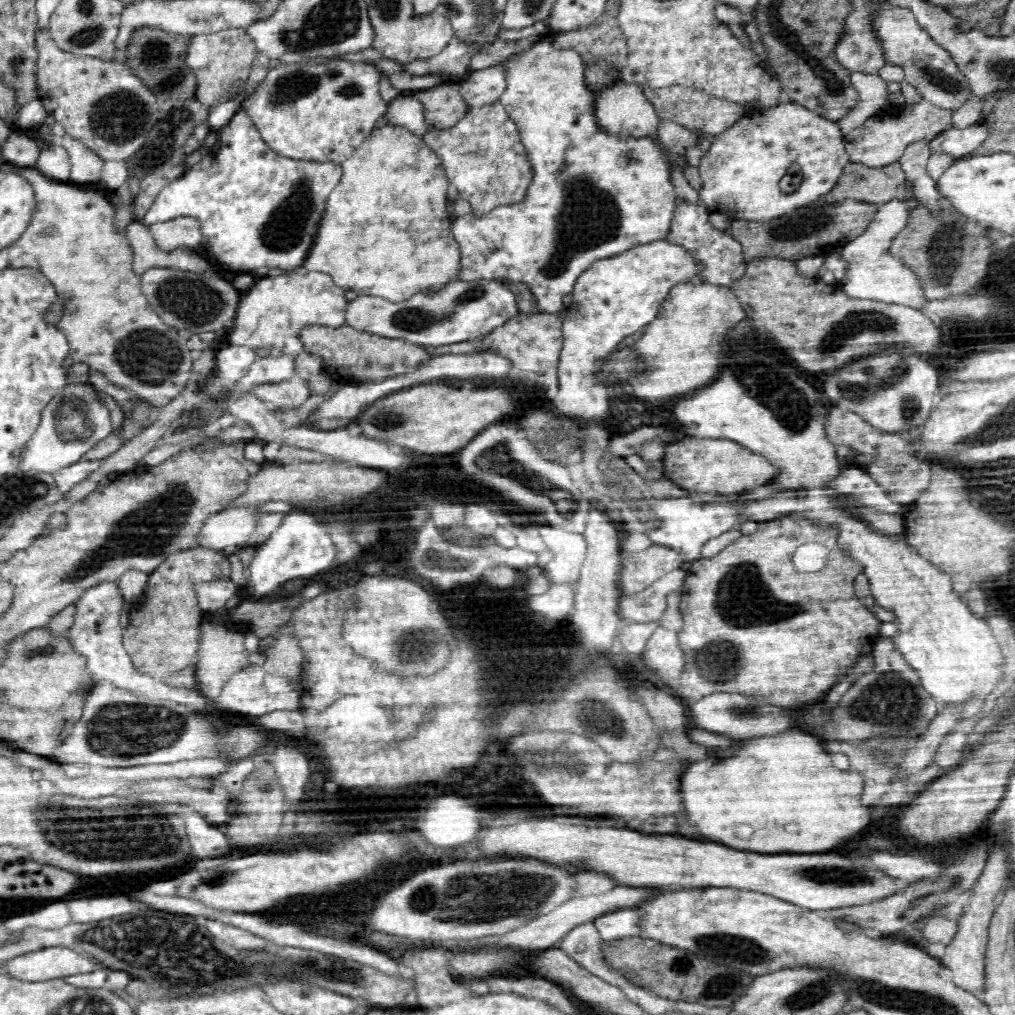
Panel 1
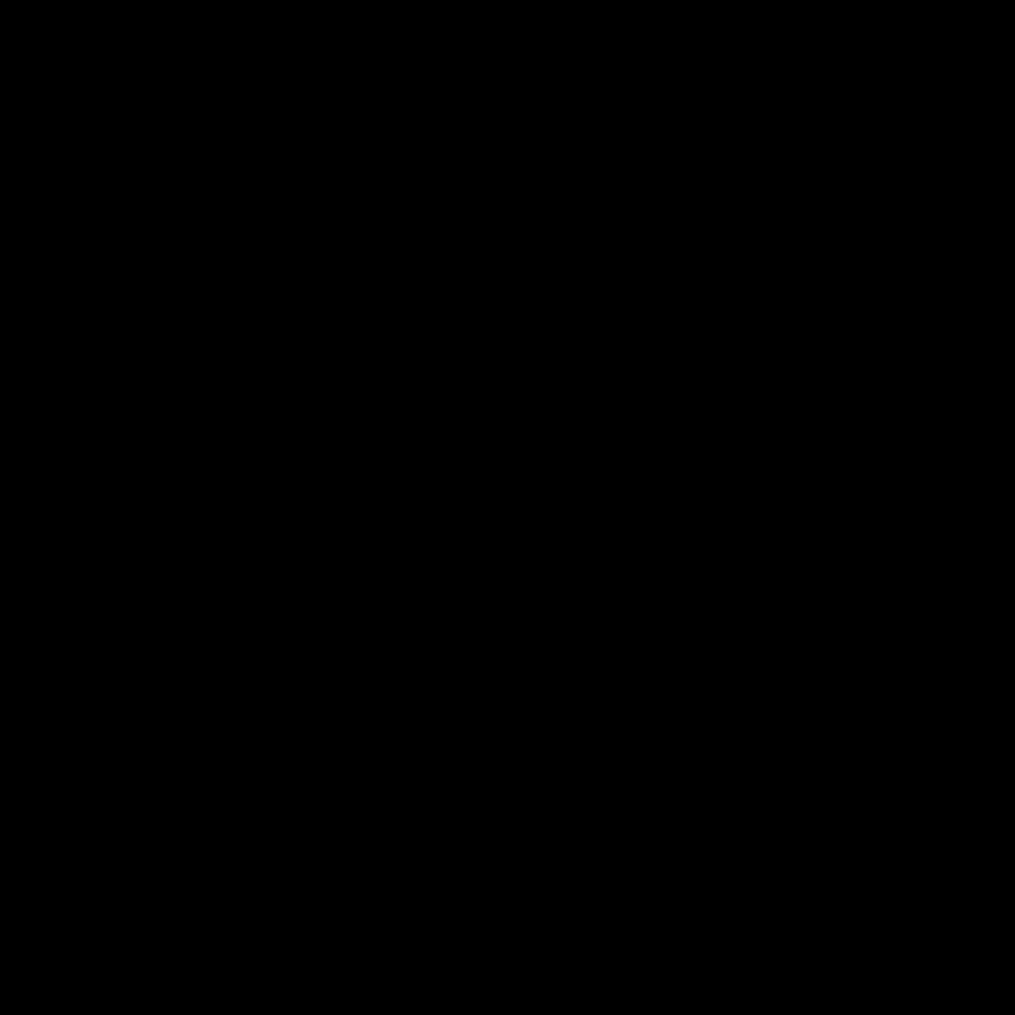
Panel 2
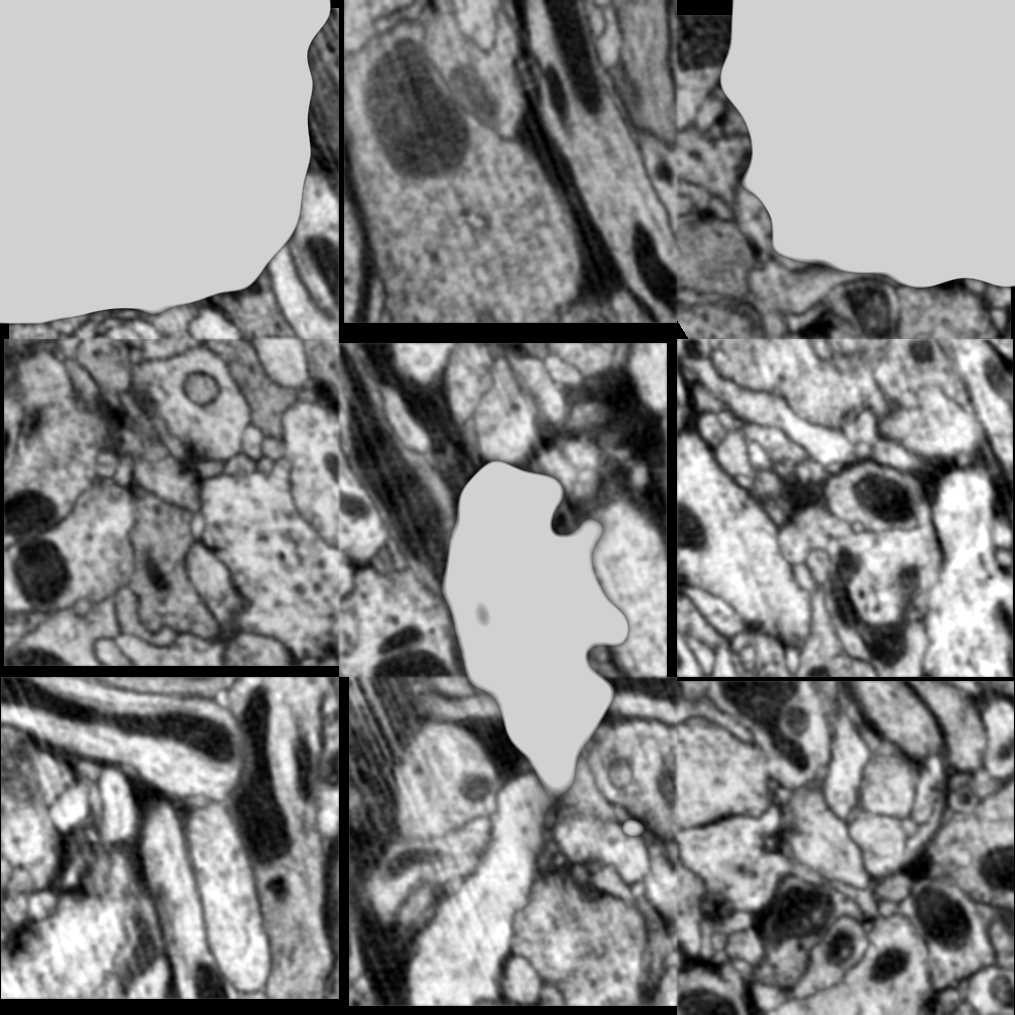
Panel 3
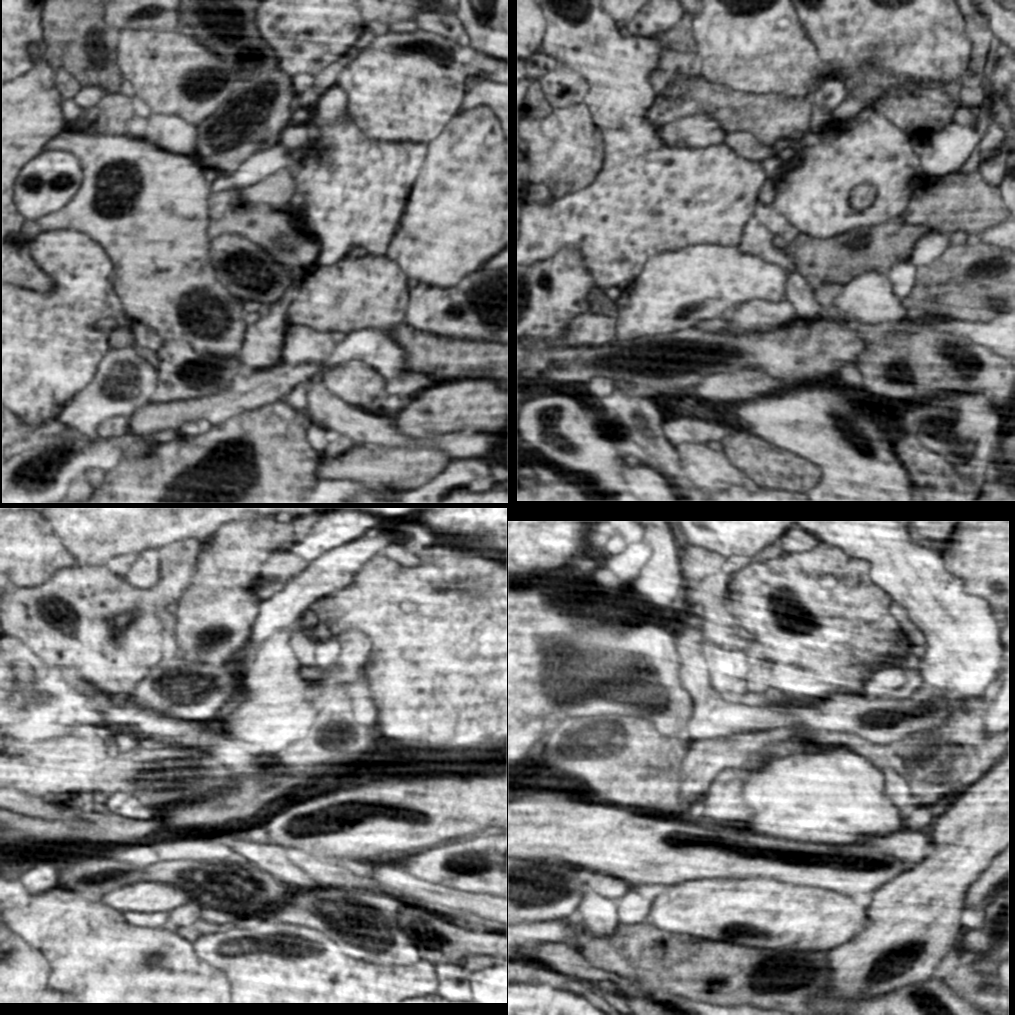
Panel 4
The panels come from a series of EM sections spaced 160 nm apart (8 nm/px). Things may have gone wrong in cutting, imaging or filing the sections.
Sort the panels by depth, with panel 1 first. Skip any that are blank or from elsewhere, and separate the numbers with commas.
1, 4, 3

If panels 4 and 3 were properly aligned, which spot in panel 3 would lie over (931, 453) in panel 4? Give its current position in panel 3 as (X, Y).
(394, 908)

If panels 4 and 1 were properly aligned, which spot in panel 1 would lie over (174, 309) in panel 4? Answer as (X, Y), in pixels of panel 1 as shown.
(117, 350)

